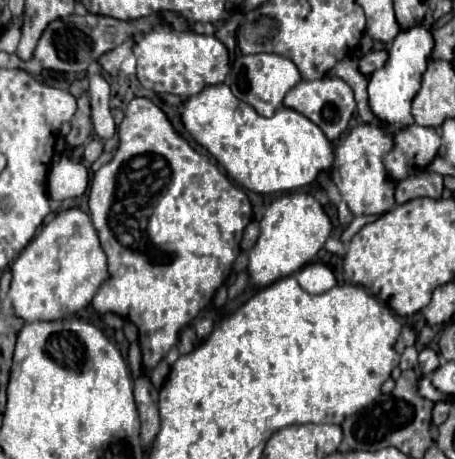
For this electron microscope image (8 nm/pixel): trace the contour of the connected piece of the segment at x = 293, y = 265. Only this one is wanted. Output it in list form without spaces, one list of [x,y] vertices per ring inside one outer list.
[[[292,192],[292,194],[284,194],[282,198],[276,198],[264,212],[264,218],[260,220],[258,242],[248,252],[250,256],[248,284],[256,288],[264,288],[266,284],[272,284],[282,276],[296,274],[308,262],[314,260],[318,250],[328,240],[330,232],[332,232],[330,220],[312,194]]]

